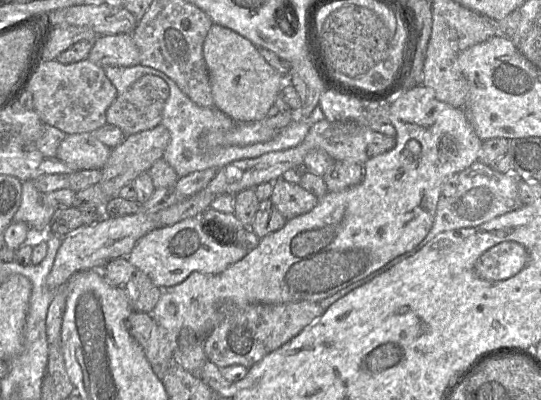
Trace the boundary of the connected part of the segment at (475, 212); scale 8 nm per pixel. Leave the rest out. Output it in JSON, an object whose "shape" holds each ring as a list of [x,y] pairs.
{"shape":[[[476,161],[460,172],[459,185],[455,195],[444,197],[441,195],[435,214],[433,225],[426,237],[412,250],[404,253],[407,259],[416,254],[428,241],[439,233],[460,228],[479,226],[495,217],[519,209],[523,203],[518,193],[519,179],[515,174],[500,173]]]}

